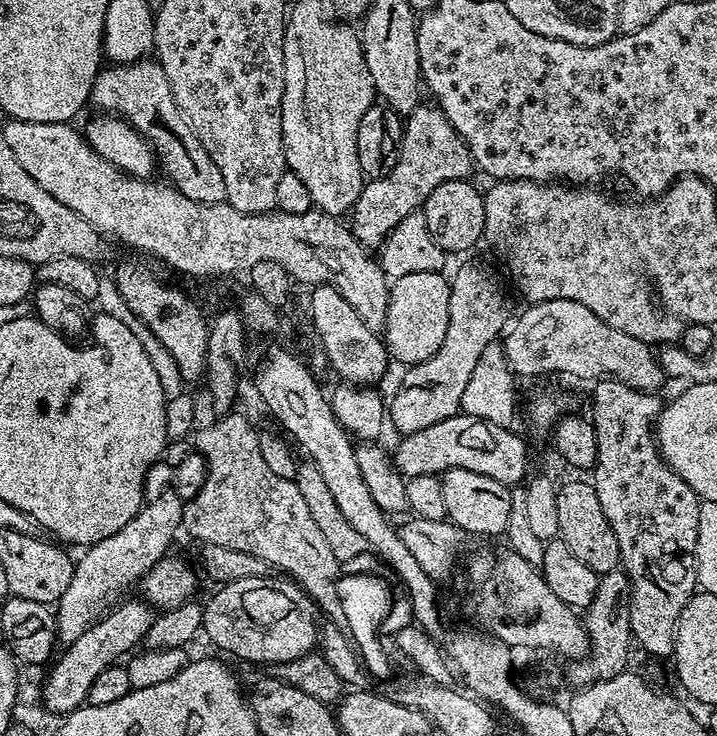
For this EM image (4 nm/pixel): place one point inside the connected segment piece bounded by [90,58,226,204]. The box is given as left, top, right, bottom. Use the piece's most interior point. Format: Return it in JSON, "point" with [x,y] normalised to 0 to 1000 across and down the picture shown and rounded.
{"point":[192,125]}

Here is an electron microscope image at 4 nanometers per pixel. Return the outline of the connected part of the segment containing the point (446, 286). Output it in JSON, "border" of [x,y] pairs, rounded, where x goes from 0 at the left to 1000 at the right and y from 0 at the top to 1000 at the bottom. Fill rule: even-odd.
{"border":[[[618,368],[561,372],[545,382],[533,461],[541,482],[559,497],[591,493],[616,467],[626,436],[628,380]]]}

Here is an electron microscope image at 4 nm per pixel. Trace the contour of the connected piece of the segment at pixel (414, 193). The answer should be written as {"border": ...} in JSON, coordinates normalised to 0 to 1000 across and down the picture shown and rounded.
{"border":[[[582,144],[568,154],[561,168],[558,202],[550,226],[538,238],[513,245],[488,289],[488,308],[494,323],[515,340],[529,338],[547,317],[550,307],[572,289],[590,284],[594,269],[605,264],[616,247],[654,243],[661,219],[647,189],[633,177],[612,145]]]}

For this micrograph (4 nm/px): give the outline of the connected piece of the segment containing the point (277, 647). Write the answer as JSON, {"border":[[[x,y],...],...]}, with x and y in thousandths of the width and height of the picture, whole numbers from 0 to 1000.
{"border":[[[389,781],[350,783],[336,788],[324,788],[319,793],[303,798],[301,806],[283,822],[283,863],[291,864],[304,879],[335,897],[347,897],[351,902],[370,905],[377,901],[393,901],[402,895],[434,887],[444,875],[444,853],[435,838],[438,821],[428,804],[414,796],[406,787]]]}

